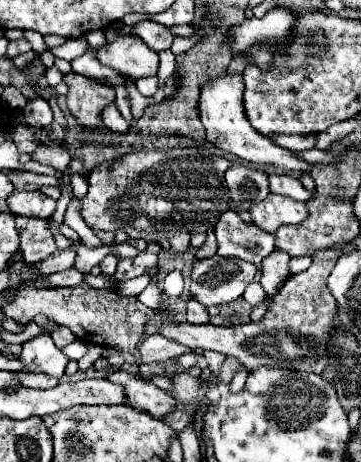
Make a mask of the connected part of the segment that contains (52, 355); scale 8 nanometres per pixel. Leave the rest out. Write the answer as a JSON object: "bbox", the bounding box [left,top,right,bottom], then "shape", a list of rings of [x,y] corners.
{"bbox":[21,332,69,379],"shape":[[[47,332],[23,343],[21,361],[27,365],[29,371],[47,373],[49,376],[60,379],[61,375],[65,373],[69,358],[59,348],[55,347],[51,333]]]}

